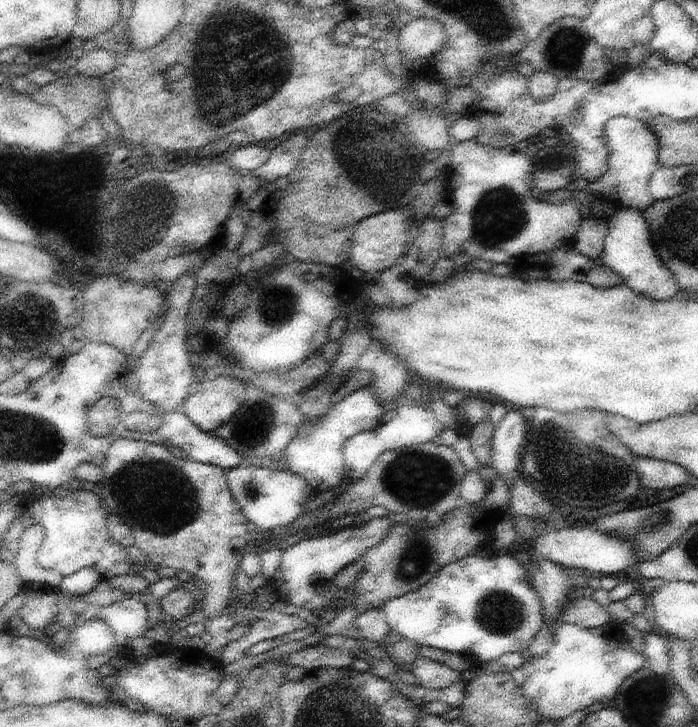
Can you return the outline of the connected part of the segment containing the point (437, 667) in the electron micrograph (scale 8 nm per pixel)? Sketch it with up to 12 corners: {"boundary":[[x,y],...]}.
{"boundary":[[417,655],[410,670],[424,688],[441,690],[460,682],[448,665]]}

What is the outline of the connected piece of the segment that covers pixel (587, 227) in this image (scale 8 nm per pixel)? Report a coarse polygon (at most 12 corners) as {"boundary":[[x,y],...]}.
{"boundary":[[584,218],[573,241],[590,260],[604,250],[606,219]]}

